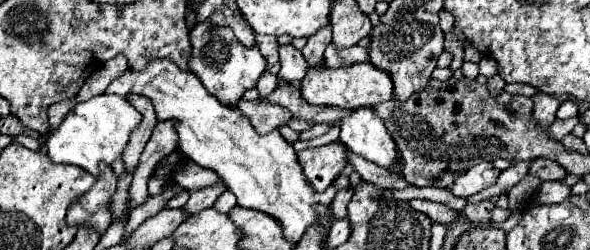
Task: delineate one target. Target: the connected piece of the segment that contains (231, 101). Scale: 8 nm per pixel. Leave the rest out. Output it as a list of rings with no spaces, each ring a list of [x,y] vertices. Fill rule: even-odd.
[[[199,23],[191,29],[191,59],[189,59],[189,71],[195,73],[205,89],[213,93],[223,105],[235,107],[243,93],[247,89],[253,89],[257,85],[257,79],[263,75],[267,61],[259,53],[257,47],[245,47],[237,41],[231,29],[219,27],[209,29],[207,23]]]

